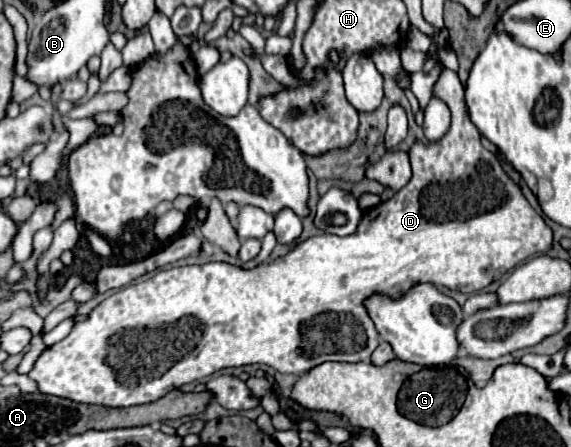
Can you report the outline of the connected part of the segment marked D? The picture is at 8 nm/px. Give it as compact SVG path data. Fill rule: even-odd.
M445 69L443 75L439 77L437 85L435 85L435 93L433 95L439 97L439 99L445 99L445 103L449 105L449 109L451 109L451 129L439 141L433 141L433 143L427 143L427 145L423 145L421 141L413 143L413 147L409 151L409 159L411 159L411 167L413 167L411 181L403 189L399 189L393 195L393 199L389 199L385 203L379 203L377 207L367 209L365 215L363 215L363 221L361 221L361 227L359 227L357 235L349 235L349 237L317 235L317 237L311 237L307 241L297 243L283 259L277 259L277 261L273 261L269 265L257 265L251 271L243 271L243 269L233 267L233 265L227 265L227 263L180 265L179 262L182 260L180 259L173 265L167 265L161 267L161 269L155 269L151 273L145 273L145 275L137 277L130 285L113 291L111 297L107 297L105 301L101 301L91 311L91 315L85 321L75 323L73 325L73 331L61 343L55 343L53 347L47 347L41 353L41 357L37 359L33 371L29 373L29 377L37 383L39 391L45 393L45 395L63 397L63 399L71 399L71 401L77 401L77 403L105 405L105 407L133 407L133 405L143 405L143 403L157 401L163 395L167 395L171 389L177 389L181 385L193 383L197 379L205 379L205 377L209 377L209 375L213 375L213 373L217 373L221 369L227 369L227 367L241 367L241 365L251 365L251 363L265 363L265 365L269 365L269 367L273 367L273 369L277 369L281 373L293 373L293 375L299 375L301 377L301 375L309 373L313 367L317 367L317 365L321 365L325 361L367 363L369 357L371 357L371 353L379 347L379 333L377 333L373 321L369 319L369 315L367 315L367 311L363 307L363 299L369 297L371 293L379 291L379 293L387 293L391 297L399 297L403 291L407 291L411 285L415 285L419 281L427 281L427 283L433 283L433 285L443 285L443 287L449 287L449 289L461 291L461 293L475 293L475 291L485 289L489 283L501 279L507 271L511 271L515 265L523 263L525 259L529 259L533 255L543 255L543 253L551 251L551 247L553 247L553 231L547 227L547 223L543 221L543 217L529 205L529 201L525 199L525 195L517 187L517 183L503 171L503 167L497 161L497 157L481 145L479 131L477 131L477 127L473 125L473 121L469 117L469 109L465 105L465 91L463 91L463 85L461 85L457 73ZM331 313L341 315L341 323L337 323L337 321L329 323L329 315ZM305 321L309 321L307 341L309 341L309 349L311 349L309 353L311 353L311 357L305 355L305 351L301 349L301 333L299 333L299 327Z

